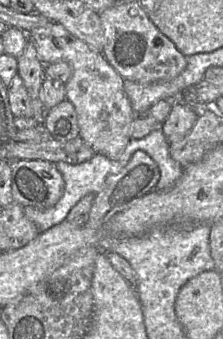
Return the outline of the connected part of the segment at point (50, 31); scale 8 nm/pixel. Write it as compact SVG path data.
M49 22L46 26L38 27L28 33L44 65L58 61L66 61L72 67L72 75L65 83L66 99L68 99L77 113L80 137L94 150L110 159L118 160L131 139L131 126L136 113L123 88L124 79L105 59L102 52L96 51L87 43L71 34L64 26L56 22Z

